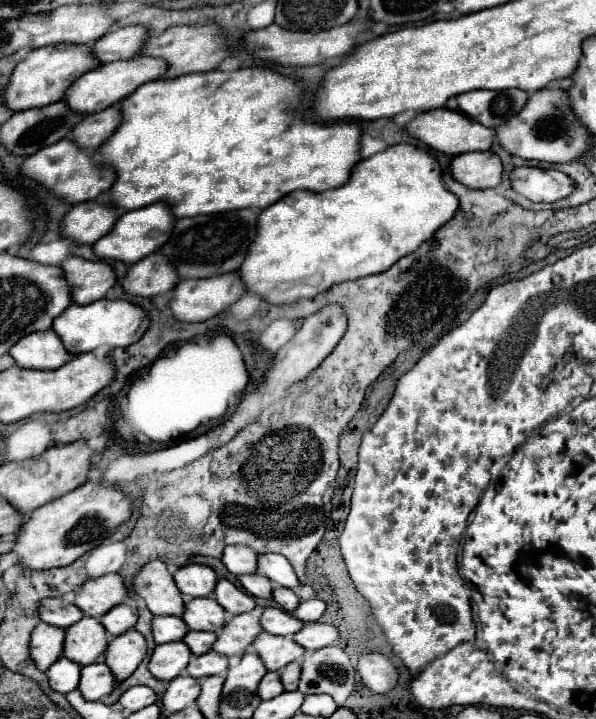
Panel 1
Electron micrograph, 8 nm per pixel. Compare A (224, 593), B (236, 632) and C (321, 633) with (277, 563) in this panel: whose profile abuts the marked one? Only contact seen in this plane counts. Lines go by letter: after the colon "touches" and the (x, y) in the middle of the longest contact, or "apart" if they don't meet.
A: apart
B: apart
C: apart

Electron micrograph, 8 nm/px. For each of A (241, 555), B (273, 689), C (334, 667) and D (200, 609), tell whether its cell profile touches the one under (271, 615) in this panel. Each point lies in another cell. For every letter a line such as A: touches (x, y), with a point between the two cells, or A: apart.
A: apart
B: apart
C: apart
D: apart

